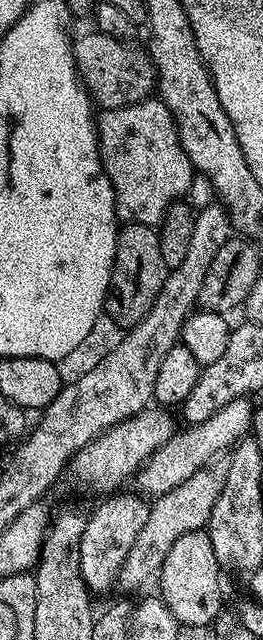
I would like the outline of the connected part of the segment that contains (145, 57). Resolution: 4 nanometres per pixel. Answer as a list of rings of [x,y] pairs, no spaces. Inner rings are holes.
[[[97,30],[86,32],[73,41],[74,64],[78,75],[86,86],[91,100],[99,109],[123,108],[149,100],[158,86],[158,71],[154,59],[145,47],[137,48],[137,43],[117,40]]]

